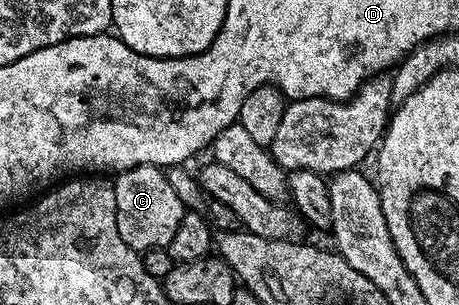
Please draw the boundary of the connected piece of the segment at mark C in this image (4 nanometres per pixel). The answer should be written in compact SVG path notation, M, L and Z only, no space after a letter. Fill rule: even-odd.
M133 167L120 172L112 180L117 210L119 237L132 251L144 253L154 247L168 248L169 242L181 228L181 218L185 216L186 206L171 189L164 170L159 167Z

